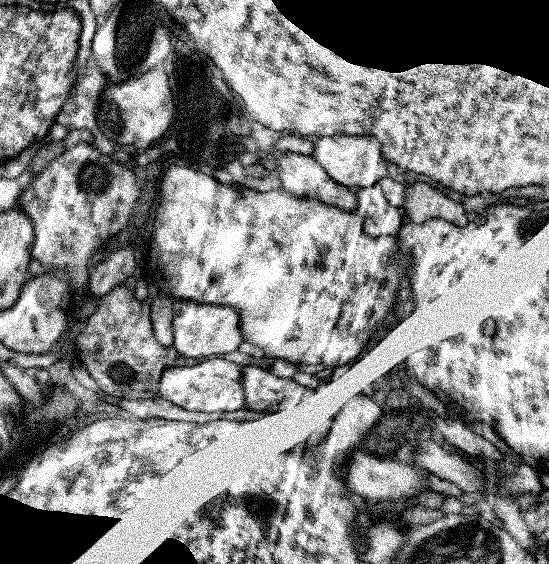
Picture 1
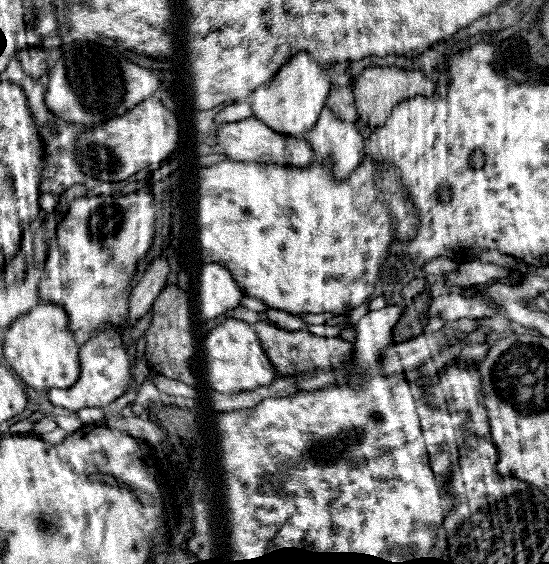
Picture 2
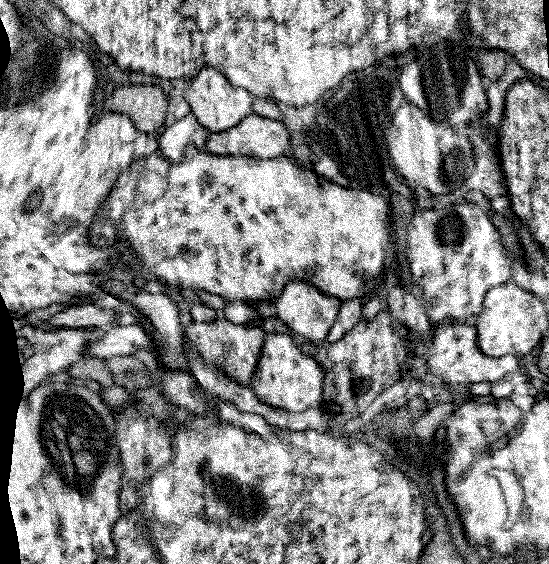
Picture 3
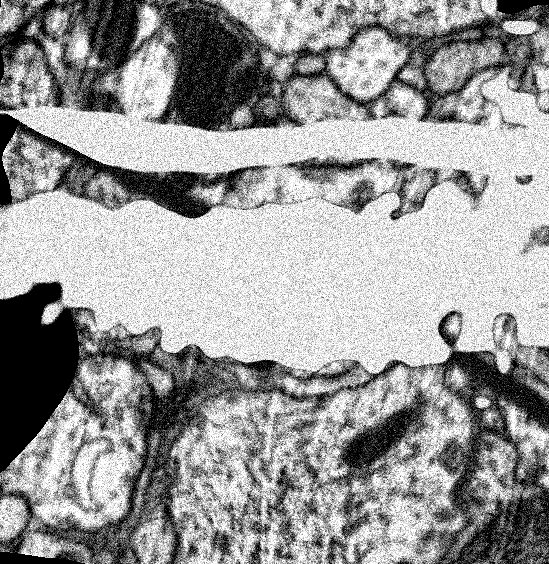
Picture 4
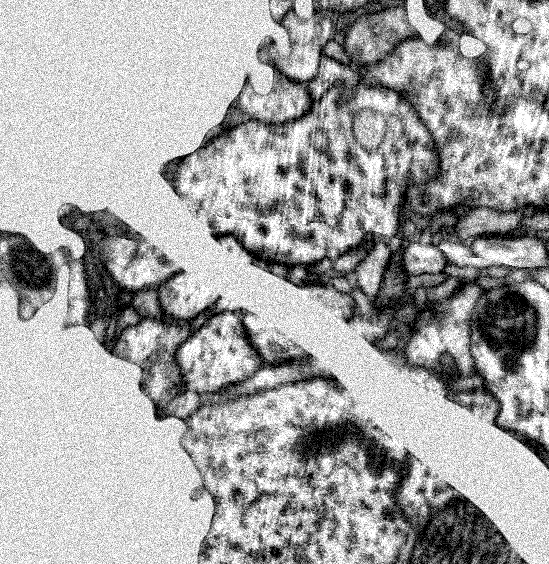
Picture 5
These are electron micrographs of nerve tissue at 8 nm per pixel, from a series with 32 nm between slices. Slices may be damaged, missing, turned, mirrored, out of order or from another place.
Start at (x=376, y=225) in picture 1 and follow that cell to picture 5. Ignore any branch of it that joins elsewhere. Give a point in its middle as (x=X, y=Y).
(x=329, y=72)

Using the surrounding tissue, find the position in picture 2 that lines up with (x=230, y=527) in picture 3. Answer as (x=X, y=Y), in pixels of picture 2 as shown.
(x=349, y=468)

